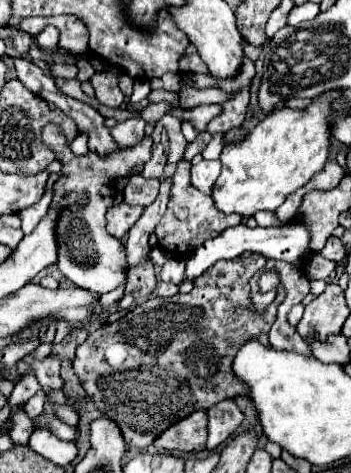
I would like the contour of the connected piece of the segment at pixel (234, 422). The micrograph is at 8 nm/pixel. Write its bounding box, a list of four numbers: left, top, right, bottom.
[207,399,243,451]

